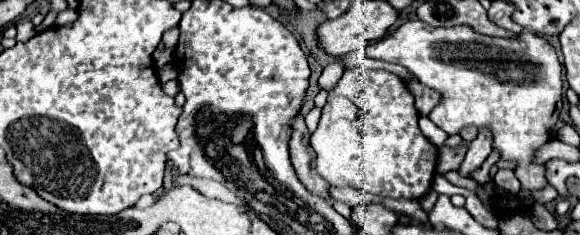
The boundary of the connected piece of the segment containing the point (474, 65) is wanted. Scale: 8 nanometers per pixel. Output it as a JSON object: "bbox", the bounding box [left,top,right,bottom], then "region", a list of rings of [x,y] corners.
{"bbox":[368,21,562,209],"region":[[[406,21],[388,37],[370,43],[368,55],[372,59],[382,59],[388,63],[398,63],[406,67],[414,77],[418,77],[424,85],[440,93],[440,103],[430,111],[430,119],[444,129],[448,135],[458,135],[464,127],[474,125],[478,129],[492,131],[492,147],[500,153],[500,159],[516,163],[514,173],[522,183],[522,191],[516,193],[520,209],[532,207],[534,191],[540,191],[548,185],[546,165],[534,161],[534,153],[554,139],[552,129],[560,119],[562,109],[562,65],[554,47],[542,37],[522,31],[512,39],[504,37],[488,37],[472,31],[472,27],[430,27],[422,21]]]}

